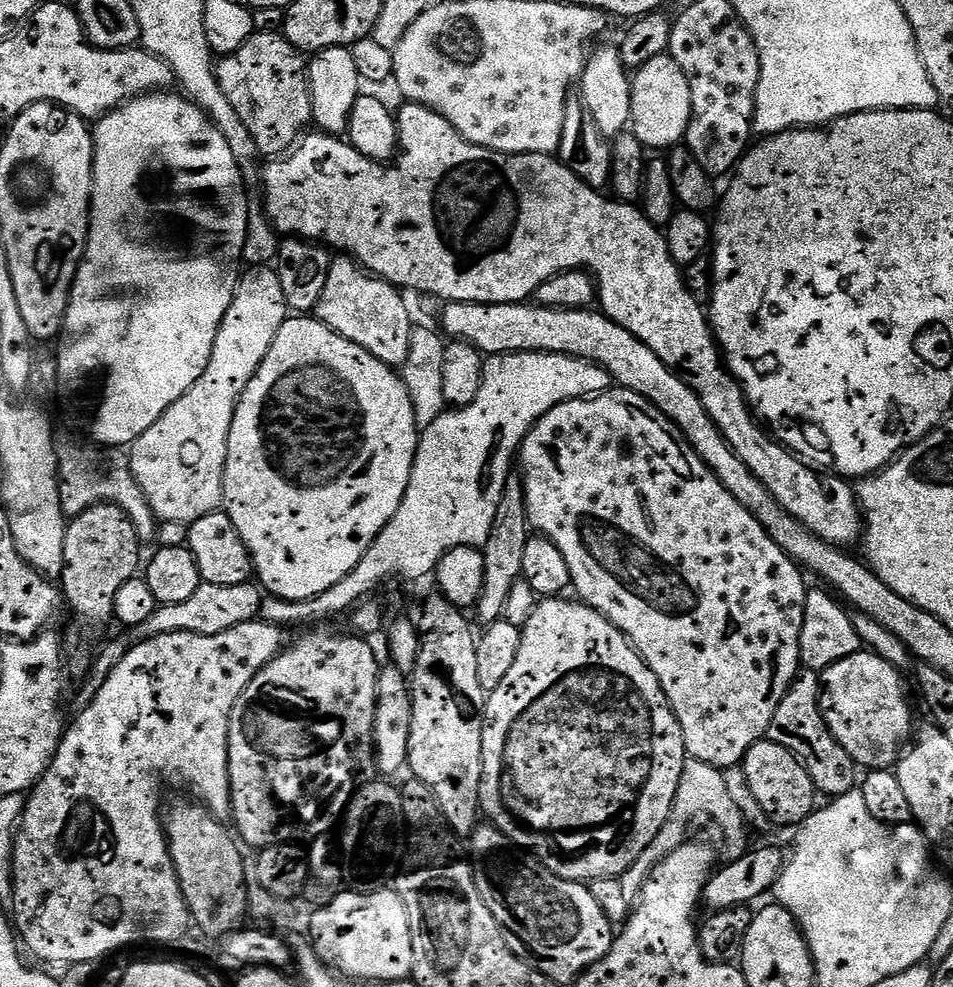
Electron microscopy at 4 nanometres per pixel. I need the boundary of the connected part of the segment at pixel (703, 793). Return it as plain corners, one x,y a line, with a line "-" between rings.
689,758
684,761
682,778
679,779
678,794
675,796
673,815
675,818
670,818
664,824
662,830
655,836
654,842
635,860
634,866
619,877
622,882
622,891
629,904
639,899
641,888
653,869
668,857
674,849
677,849
680,844
687,841
686,824
682,820
704,820
710,818
720,828
724,836
729,857
741,856
748,850
748,845
746,845
748,826
743,814
733,803
731,797
729,797
724,773
719,768
714,768
701,760

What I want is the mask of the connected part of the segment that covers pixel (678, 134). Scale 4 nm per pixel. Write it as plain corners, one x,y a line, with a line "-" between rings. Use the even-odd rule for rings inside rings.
671,54
655,56
641,68
635,69
632,81
632,118
630,121
630,131
642,142
645,149
664,148
671,150
681,143
688,135
688,123
692,117
692,95
690,94
690,82
678,66
678,62

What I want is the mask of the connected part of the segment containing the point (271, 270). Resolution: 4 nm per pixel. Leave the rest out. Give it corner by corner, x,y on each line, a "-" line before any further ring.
249,267
236,283
234,302
230,302
230,310
226,310
226,318
222,318
218,338
214,338
214,350
210,354
210,362
202,378
198,378
198,382
194,382
194,386
190,386
190,390
186,390
186,394
182,394
178,402
168,407
162,418
158,418
158,422
154,422
150,430
146,430
146,434
142,434
130,445
132,473
142,494
146,494
157,521
169,520
189,525
221,507
224,499
226,450
230,438
230,426
234,422
236,403
246,390
250,378
254,378
258,366
262,366
278,330
289,315
286,294
282,294
282,282
278,282
275,267

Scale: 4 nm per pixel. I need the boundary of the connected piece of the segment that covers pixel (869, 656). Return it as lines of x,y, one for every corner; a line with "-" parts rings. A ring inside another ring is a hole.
867,650
850,654
819,673
818,703
826,726
857,765
865,764
865,769
891,769
913,735
912,708
900,676
901,669

